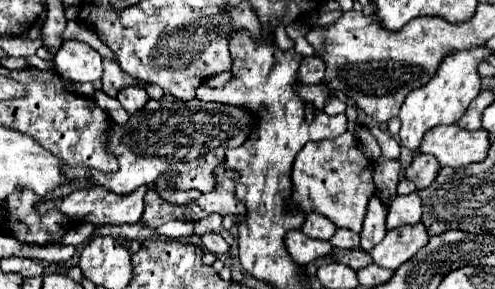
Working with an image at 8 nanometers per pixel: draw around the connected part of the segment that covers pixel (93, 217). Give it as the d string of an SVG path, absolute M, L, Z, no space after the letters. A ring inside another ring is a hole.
M138 188L128 196L116 196L108 190L76 190L74 192L74 216L88 216L88 224L104 226L104 224L136 224L144 210L144 194L148 188ZM90 198L90 204L86 200Z

